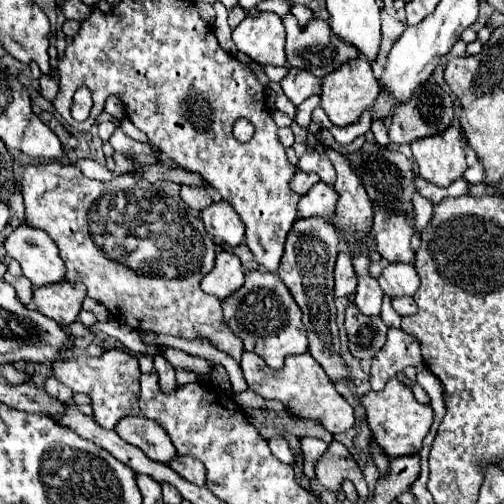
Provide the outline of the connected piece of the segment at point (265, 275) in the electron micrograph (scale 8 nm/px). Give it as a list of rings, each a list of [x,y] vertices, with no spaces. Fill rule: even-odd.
[[[260,269],[248,271],[244,285],[222,301],[222,313],[232,333],[242,339],[244,349],[262,357],[272,369],[280,369],[288,355],[308,351],[302,311],[276,273]]]

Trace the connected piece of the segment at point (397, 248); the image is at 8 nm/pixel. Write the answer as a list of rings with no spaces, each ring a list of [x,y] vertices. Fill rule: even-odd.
[[[384,209],[374,211],[374,225],[372,235],[376,239],[378,253],[390,263],[412,263],[414,251],[410,247],[412,225],[406,217],[398,213],[384,213]]]

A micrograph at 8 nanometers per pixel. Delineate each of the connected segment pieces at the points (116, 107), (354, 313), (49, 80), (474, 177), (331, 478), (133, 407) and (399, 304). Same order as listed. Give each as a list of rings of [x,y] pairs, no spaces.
[[[108,97],[106,105],[104,105],[104,111],[122,119],[124,117],[124,103],[118,97]]]
[[[354,305],[346,307],[344,327],[348,333],[348,349],[356,359],[372,359],[386,341],[388,327],[380,317],[364,317]]]
[[[42,75],[40,77],[40,93],[48,101],[52,101],[56,97],[56,93],[58,93],[58,81],[54,77],[50,77],[50,75]]]
[[[468,148],[466,154],[471,155],[471,162],[468,163],[468,168],[462,178],[471,183],[481,183],[484,179],[484,168],[479,162],[475,162],[478,160],[473,150]]]
[[[336,441],[330,443],[326,453],[322,457],[318,457],[314,473],[316,473],[316,479],[320,481],[320,485],[324,485],[330,491],[340,491],[340,483],[348,479],[354,483],[360,499],[368,497],[364,475],[342,443],[336,443]]]
[[[106,349],[100,357],[74,357],[54,363],[54,377],[70,387],[72,391],[86,393],[92,399],[94,419],[104,429],[114,429],[116,423],[126,415],[140,415],[138,407],[138,379],[140,367],[138,359],[124,349]]]
[[[396,297],[396,299],[392,299],[392,307],[402,317],[416,313],[416,303],[412,297]]]

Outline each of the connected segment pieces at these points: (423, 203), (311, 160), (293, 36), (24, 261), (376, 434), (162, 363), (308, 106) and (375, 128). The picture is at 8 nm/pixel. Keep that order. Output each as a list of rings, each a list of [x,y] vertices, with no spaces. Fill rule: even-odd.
[[[416,193],[416,209],[414,209],[414,213],[416,213],[414,225],[416,225],[418,231],[422,231],[428,225],[428,221],[432,219],[432,203],[426,197],[422,197],[420,193]]]
[[[306,153],[304,157],[300,157],[298,161],[298,167],[304,169],[304,171],[312,171],[320,177],[320,181],[328,183],[328,185],[334,185],[336,181],[336,171],[334,171],[334,165],[330,163],[330,159],[326,155],[320,155],[320,153]]]
[[[288,13],[284,17],[284,27],[286,27],[286,61],[294,69],[306,69],[316,77],[324,77],[324,75],[332,73],[334,69],[338,69],[344,61],[358,57],[358,53],[356,53],[356,49],[352,49],[352,45],[344,45],[344,41],[340,41],[332,33],[328,21],[316,19],[302,27],[298,23],[298,19],[292,13]]]
[[[22,221],[22,225],[8,235],[4,247],[8,255],[22,265],[24,275],[34,287],[64,281],[64,261],[58,257],[56,245],[52,245],[44,231],[32,229]]]
[[[396,377],[386,383],[382,391],[368,391],[360,397],[360,403],[366,413],[368,427],[372,431],[374,441],[388,457],[402,457],[412,455],[420,451],[420,443],[428,435],[428,429],[432,425],[434,411],[428,405],[422,405],[414,399],[412,389],[404,383],[400,383]]]
[[[154,355],[154,369],[158,373],[158,385],[164,393],[170,393],[178,387],[174,379],[174,367],[162,355]]]
[[[312,95],[308,97],[306,101],[302,101],[298,107],[296,107],[296,115],[294,115],[294,123],[302,129],[308,129],[308,123],[312,119],[312,111],[320,105],[320,97],[318,95]]]
[[[375,120],[371,122],[371,128],[376,142],[382,147],[386,147],[389,143],[388,128],[382,121]]]

